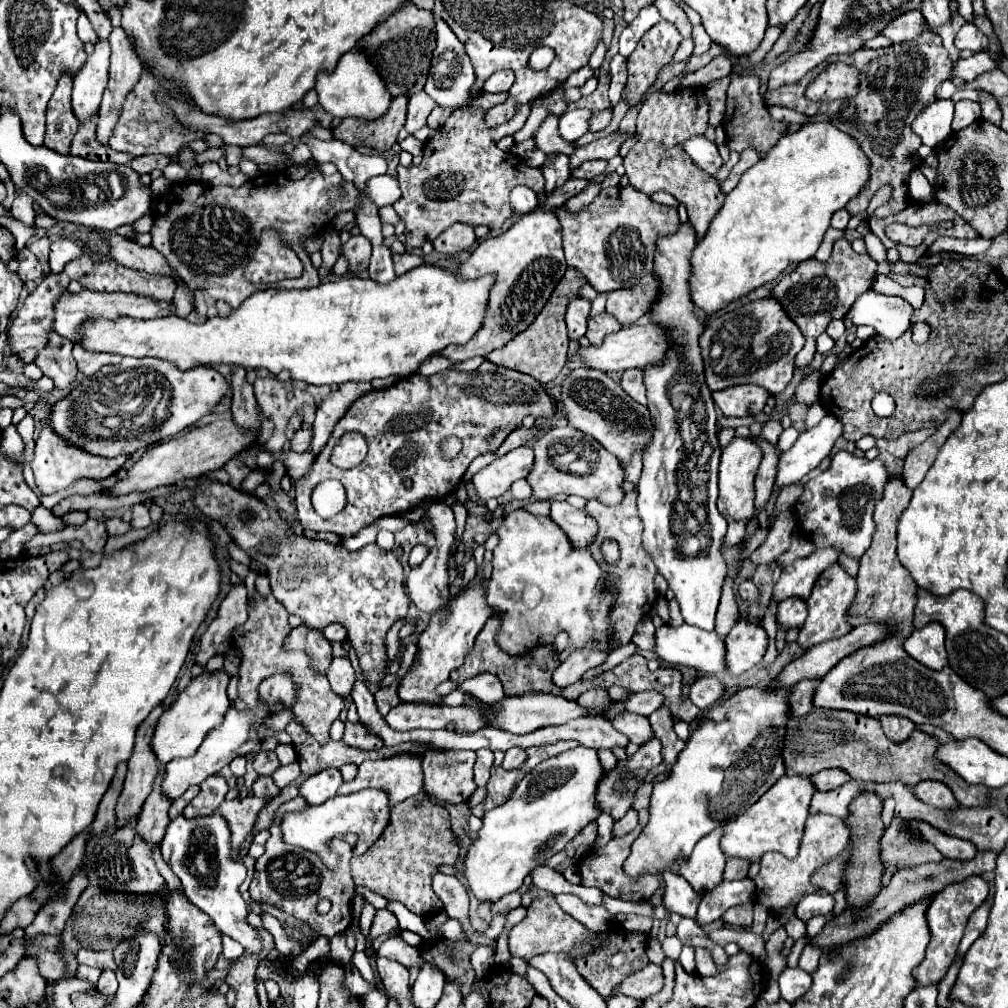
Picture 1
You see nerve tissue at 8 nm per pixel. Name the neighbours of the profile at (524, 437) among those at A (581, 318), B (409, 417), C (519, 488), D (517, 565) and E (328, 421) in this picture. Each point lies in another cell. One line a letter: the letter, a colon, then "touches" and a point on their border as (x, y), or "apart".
A: apart
B: touches (505, 438)
C: apart
D: apart
E: apart

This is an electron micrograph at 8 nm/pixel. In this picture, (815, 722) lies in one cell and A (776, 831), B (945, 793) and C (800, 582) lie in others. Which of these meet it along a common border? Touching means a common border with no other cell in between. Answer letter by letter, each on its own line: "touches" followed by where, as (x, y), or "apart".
A: touches (798, 774)
B: touches (943, 783)
C: apart

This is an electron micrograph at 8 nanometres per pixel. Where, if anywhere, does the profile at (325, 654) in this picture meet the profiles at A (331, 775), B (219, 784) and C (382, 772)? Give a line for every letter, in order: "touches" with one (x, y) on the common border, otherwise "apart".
A: apart
B: apart
C: apart

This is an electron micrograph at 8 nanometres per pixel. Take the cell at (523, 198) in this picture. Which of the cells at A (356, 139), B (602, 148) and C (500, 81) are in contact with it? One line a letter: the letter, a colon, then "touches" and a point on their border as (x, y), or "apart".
A: apart
B: apart
C: apart

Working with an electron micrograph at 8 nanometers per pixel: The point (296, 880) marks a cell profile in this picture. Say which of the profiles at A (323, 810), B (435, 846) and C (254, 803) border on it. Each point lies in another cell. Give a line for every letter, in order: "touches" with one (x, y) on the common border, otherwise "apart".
A: touches (311, 850)
B: touches (351, 871)
C: touches (252, 875)

